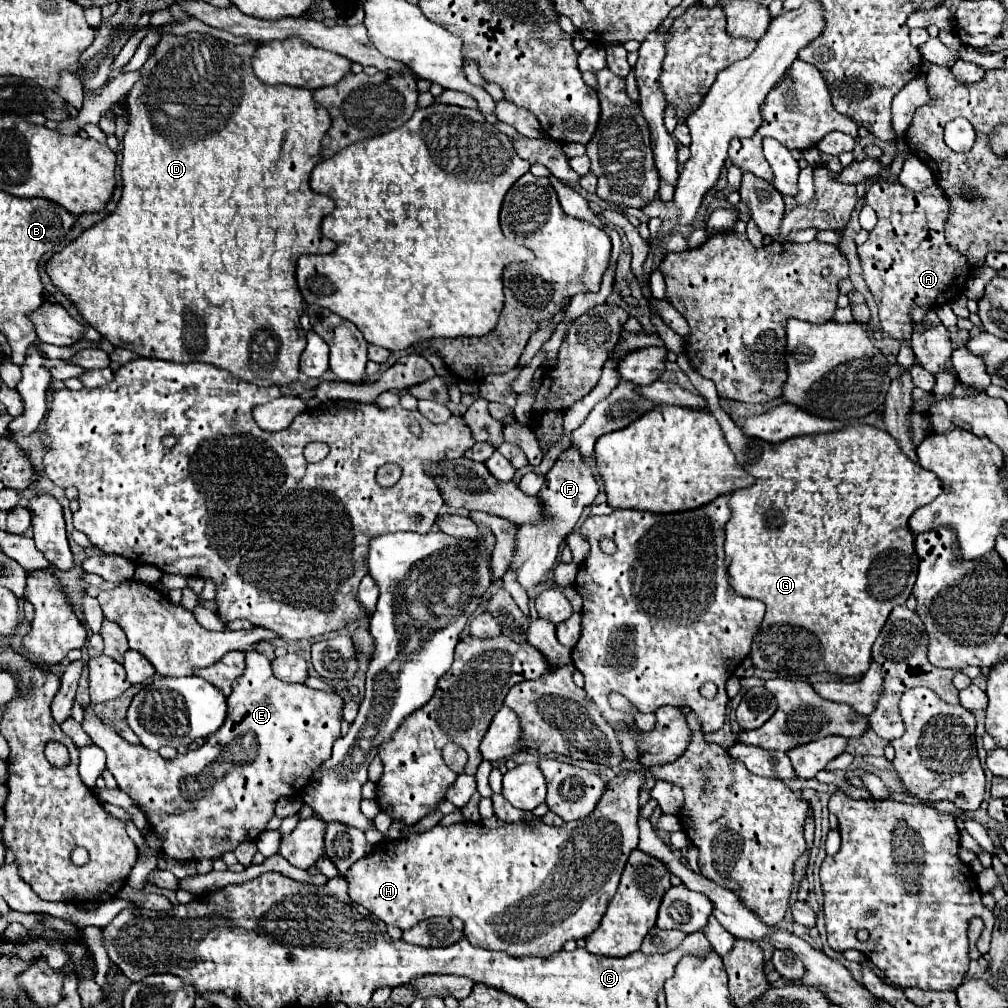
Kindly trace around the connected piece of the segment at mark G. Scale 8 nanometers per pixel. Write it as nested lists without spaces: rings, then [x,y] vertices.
[[[720,406],[710,408],[710,412],[718,418],[722,430],[724,430],[724,436],[726,436],[736,460],[740,462],[740,466],[756,478],[756,482],[750,488],[736,490],[730,494],[732,518],[726,524],[726,544],[724,544],[724,550],[728,556],[730,586],[740,596],[758,598],[766,604],[764,620],[760,624],[760,630],[756,632],[756,638],[754,638],[752,650],[750,650],[750,658],[752,658],[754,666],[762,668],[762,670],[780,672],[786,676],[810,676],[816,672],[834,672],[838,676],[862,676],[862,674],[866,674],[866,670],[870,668],[870,660],[872,660],[870,648],[874,644],[874,638],[880,634],[880,630],[882,630],[888,614],[894,610],[894,606],[904,604],[908,600],[908,596],[912,594],[914,582],[916,582],[918,554],[914,550],[914,534],[908,528],[908,518],[912,516],[912,512],[930,504],[932,500],[936,500],[944,492],[942,482],[938,480],[938,476],[934,472],[924,470],[918,462],[912,462],[902,452],[896,438],[892,438],[886,430],[870,426],[870,424],[846,424],[844,428],[834,430],[834,432],[794,436],[794,438],[788,438],[780,444],[768,444],[764,440],[742,436],[740,430],[730,420],[730,416]]]

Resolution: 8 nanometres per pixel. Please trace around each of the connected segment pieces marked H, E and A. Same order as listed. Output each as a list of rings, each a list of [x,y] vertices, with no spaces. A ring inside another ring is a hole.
[[[624,772],[618,774],[614,780],[608,782],[608,790],[604,792],[604,798],[600,798],[596,810],[592,812],[592,816],[574,820],[574,822],[564,822],[562,826],[546,826],[540,822],[538,828],[530,828],[528,824],[504,824],[496,830],[474,824],[474,822],[458,822],[458,824],[450,824],[450,826],[434,826],[428,832],[422,834],[414,834],[406,840],[382,840],[380,844],[376,844],[376,850],[372,850],[370,856],[360,858],[360,862],[352,864],[352,868],[344,874],[344,878],[348,880],[348,894],[352,898],[352,902],[358,902],[362,906],[366,906],[372,914],[376,914],[382,922],[398,926],[402,930],[412,928],[416,922],[424,920],[424,918],[434,918],[434,916],[446,916],[446,918],[460,918],[466,924],[466,938],[472,946],[478,948],[486,948],[486,950],[500,950],[506,954],[512,954],[516,958],[520,956],[552,956],[556,952],[562,950],[564,942],[568,940],[580,940],[586,938],[590,932],[594,932],[606,912],[608,902],[612,900],[612,896],[616,894],[618,882],[620,882],[620,874],[624,870],[624,864],[628,860],[628,854],[636,848],[638,844],[638,792],[640,786],[644,782],[644,774],[642,772]]]
[[[246,652],[246,670],[240,678],[234,680],[234,686],[232,686],[232,694],[228,696],[228,714],[226,714],[226,720],[224,724],[220,726],[220,730],[216,730],[216,734],[208,736],[206,742],[198,748],[198,750],[190,750],[188,754],[178,754],[174,760],[166,760],[162,758],[158,752],[152,752],[144,746],[132,746],[128,744],[124,738],[120,738],[112,728],[104,726],[92,712],[86,712],[84,714],[84,730],[90,734],[92,742],[96,746],[100,746],[104,752],[106,752],[106,768],[112,772],[112,776],[116,778],[118,782],[118,788],[122,792],[126,792],[132,800],[140,802],[144,806],[144,814],[150,822],[150,828],[160,836],[162,840],[162,852],[174,860],[180,860],[180,862],[186,862],[186,860],[202,860],[202,858],[216,858],[216,856],[222,856],[224,852],[228,850],[234,850],[242,840],[256,840],[258,834],[264,830],[266,822],[274,816],[274,806],[276,806],[276,800],[278,798],[288,798],[288,796],[302,796],[304,794],[304,788],[308,786],[308,782],[312,780],[314,772],[322,766],[322,762],[326,762],[330,758],[330,752],[332,752],[332,744],[340,738],[340,722],[342,722],[342,698],[334,692],[324,692],[324,690],[312,690],[308,688],[306,684],[288,684],[288,682],[282,682],[278,680],[274,674],[272,674],[272,668],[270,668],[270,660],[258,652]]]
[[[888,180],[874,182],[866,192],[866,202],[878,212],[878,224],[870,232],[870,238],[856,248],[864,270],[864,282],[880,308],[880,328],[892,338],[910,340],[910,306],[946,304],[962,292],[962,286],[970,276],[964,258],[952,252],[944,238],[950,202],[938,186],[912,192],[898,182]]]

